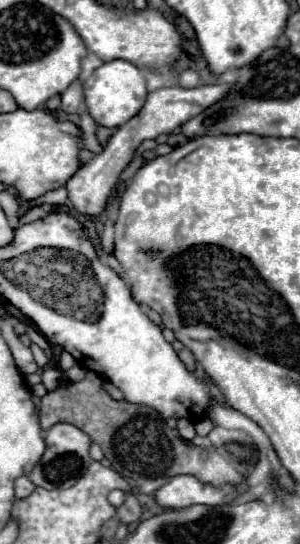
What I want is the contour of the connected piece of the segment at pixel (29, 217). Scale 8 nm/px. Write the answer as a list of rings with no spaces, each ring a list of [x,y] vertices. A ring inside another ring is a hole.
[[[43,204],[43,206],[33,206],[27,214],[23,214],[23,216],[21,216],[21,224],[35,222],[35,220],[39,220],[39,218],[47,216],[49,212],[53,212],[53,206],[49,206],[49,204]]]

